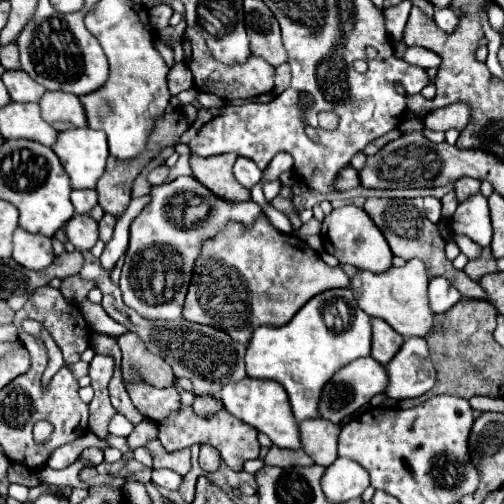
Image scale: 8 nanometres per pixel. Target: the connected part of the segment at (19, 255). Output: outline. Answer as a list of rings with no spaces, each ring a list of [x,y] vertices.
[[[22,228],[14,230],[14,250],[12,258],[22,264],[24,268],[42,270],[54,260],[52,240],[40,234],[30,234]]]

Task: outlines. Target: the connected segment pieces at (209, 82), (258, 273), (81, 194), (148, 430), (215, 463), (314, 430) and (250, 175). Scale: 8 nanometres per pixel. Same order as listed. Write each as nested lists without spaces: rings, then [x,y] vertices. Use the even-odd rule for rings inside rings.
[[[186,28],[184,34],[184,64],[190,68],[198,92],[210,92],[222,100],[232,100],[232,98],[250,100],[274,88],[274,68],[268,66],[266,60],[250,56],[248,62],[244,64],[234,64],[234,66],[216,64],[216,60],[212,60],[212,54],[208,52],[208,46],[204,44],[204,38],[194,28]]]
[[[260,214],[250,228],[238,222],[228,222],[214,238],[202,242],[200,256],[194,264],[192,280],[188,286],[182,316],[190,322],[200,322],[220,328],[228,332],[228,336],[232,336],[234,340],[246,344],[252,336],[252,330],[258,328],[260,324],[284,326],[310,298],[326,290],[346,288],[346,286],[350,286],[350,278],[342,272],[340,266],[336,268],[328,266],[316,250],[306,246],[302,238],[276,232],[276,228],[272,228],[268,218]]]
[[[72,190],[70,198],[78,214],[88,214],[90,208],[98,204],[98,196],[94,190]]]
[[[142,422],[134,428],[134,432],[128,436],[128,446],[134,450],[142,444],[146,444],[148,440],[154,440],[156,438],[156,424],[154,422]]]
[[[208,444],[200,448],[200,466],[204,472],[216,472],[220,466],[220,454],[214,448],[208,448]]]
[[[324,418],[304,420],[300,424],[302,450],[320,466],[330,466],[338,458],[338,434],[340,426]]]
[[[244,158],[236,160],[236,164],[234,164],[234,176],[248,190],[262,180],[260,168],[256,168],[256,164],[252,164],[250,160],[244,160]]]

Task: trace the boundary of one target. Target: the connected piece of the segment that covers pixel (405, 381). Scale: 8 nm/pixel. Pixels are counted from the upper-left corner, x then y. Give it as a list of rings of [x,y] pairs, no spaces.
[[[406,338],[396,356],[386,364],[386,396],[394,400],[416,398],[426,394],[436,380],[436,370],[428,358],[424,338]]]

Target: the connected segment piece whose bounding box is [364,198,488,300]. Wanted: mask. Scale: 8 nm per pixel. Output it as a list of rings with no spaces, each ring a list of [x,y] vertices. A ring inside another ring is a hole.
[[[368,198],[364,204],[364,210],[368,212],[368,216],[374,220],[374,224],[378,226],[378,230],[384,234],[390,250],[394,256],[400,256],[404,260],[410,258],[420,258],[426,264],[426,272],[428,272],[428,280],[444,276],[446,280],[450,280],[450,284],[462,294],[462,298],[470,298],[470,300],[488,300],[488,294],[480,288],[478,282],[470,280],[464,272],[452,268],[452,262],[444,256],[444,240],[436,228],[436,224],[432,224],[424,212],[420,212],[420,198],[412,198],[412,200],[402,200],[402,198]]]

